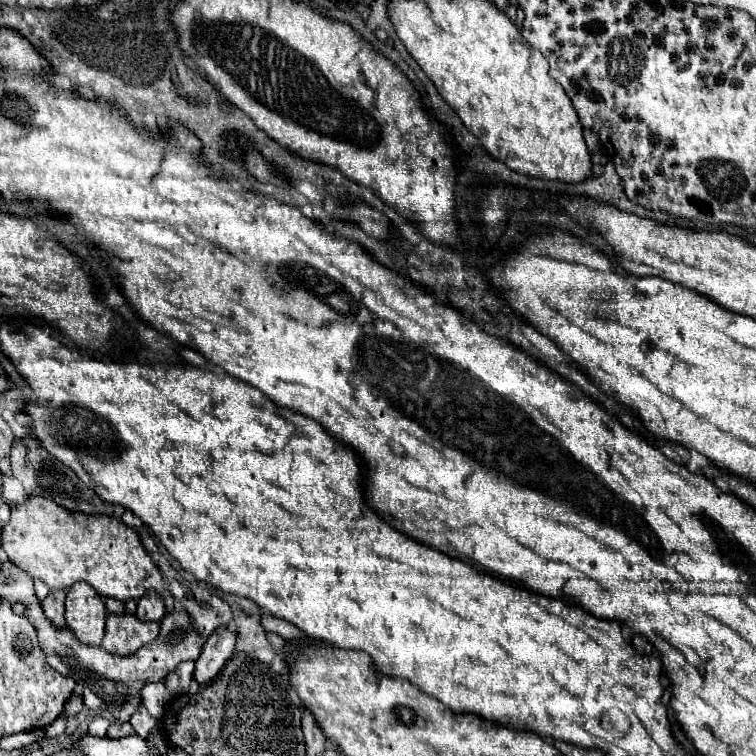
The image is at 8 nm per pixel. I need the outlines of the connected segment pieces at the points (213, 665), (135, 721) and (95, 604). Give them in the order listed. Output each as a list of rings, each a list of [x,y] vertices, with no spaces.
[[[216,629],[208,637],[200,657],[196,659],[194,679],[198,681],[198,685],[208,685],[220,673],[224,663],[234,653],[234,645],[236,645],[236,635],[234,631],[228,629]]]
[[[140,705],[140,707],[138,707],[138,711],[136,711],[136,713],[132,715],[132,719],[130,719],[130,725],[134,727],[136,735],[140,735],[140,737],[150,735],[150,731],[152,731],[154,723],[156,723],[156,719],[154,719],[154,717],[150,717],[150,713],[146,711],[146,707],[144,707],[144,705]]]
[[[76,583],[66,593],[66,627],[80,643],[100,645],[104,637],[106,607],[102,595],[98,595],[88,583]]]

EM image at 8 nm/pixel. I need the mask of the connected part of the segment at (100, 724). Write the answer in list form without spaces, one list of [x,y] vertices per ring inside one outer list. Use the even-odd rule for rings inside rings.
[[[96,717],[92,723],[90,723],[90,727],[88,727],[88,731],[90,733],[94,733],[94,735],[98,735],[98,737],[106,737],[106,729],[108,729],[108,719],[104,719],[104,717]]]

